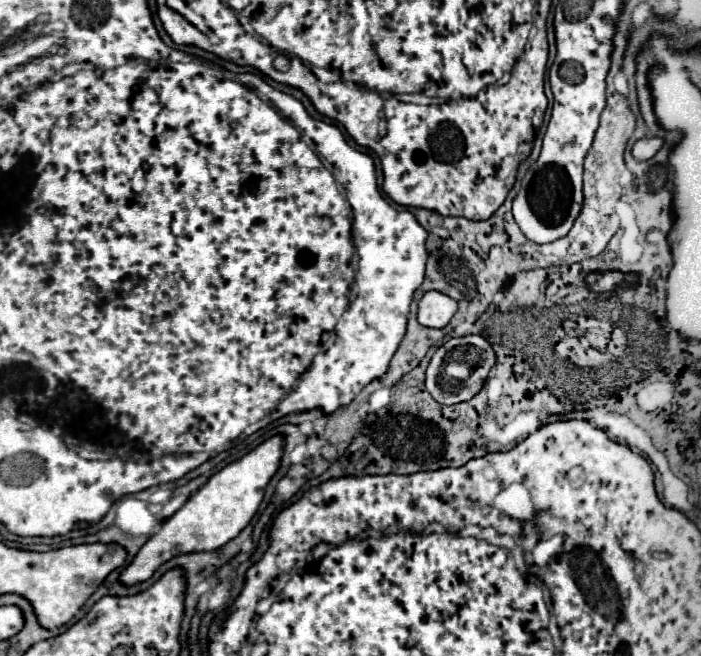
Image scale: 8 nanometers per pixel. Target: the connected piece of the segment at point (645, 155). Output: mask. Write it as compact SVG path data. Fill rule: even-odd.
M646 136L646 138L638 140L638 142L632 146L632 154L634 154L634 158L638 158L638 160L650 160L662 146L664 146L664 138Z

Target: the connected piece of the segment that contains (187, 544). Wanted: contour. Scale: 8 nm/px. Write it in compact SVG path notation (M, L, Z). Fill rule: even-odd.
M276 434L264 440L254 450L250 450L246 456L230 462L220 472L216 472L196 494L190 496L190 500L176 514L164 520L162 528L140 548L136 558L122 572L120 580L128 586L144 582L154 574L154 570L160 564L168 562L178 554L218 550L226 542L236 538L240 530L244 530L258 512L258 506L264 498L264 488L280 468L284 446L286 446L286 436Z

